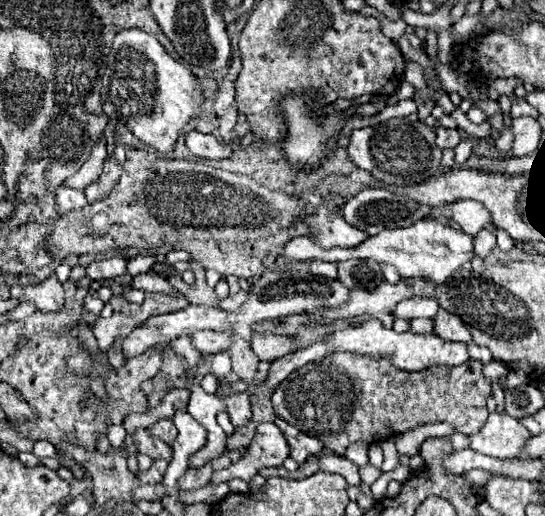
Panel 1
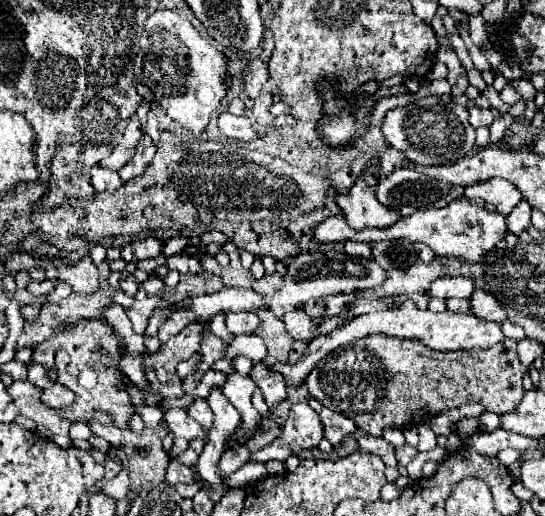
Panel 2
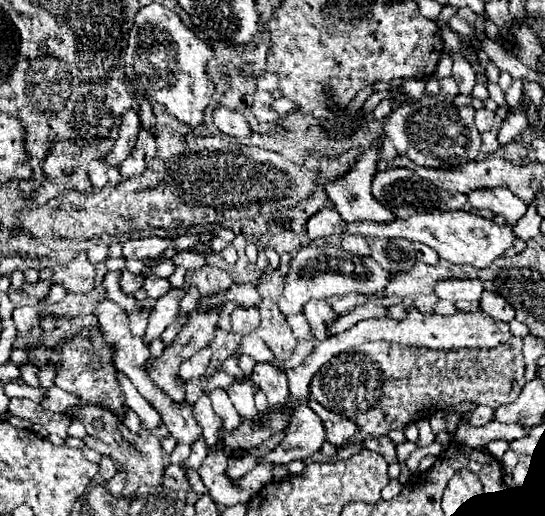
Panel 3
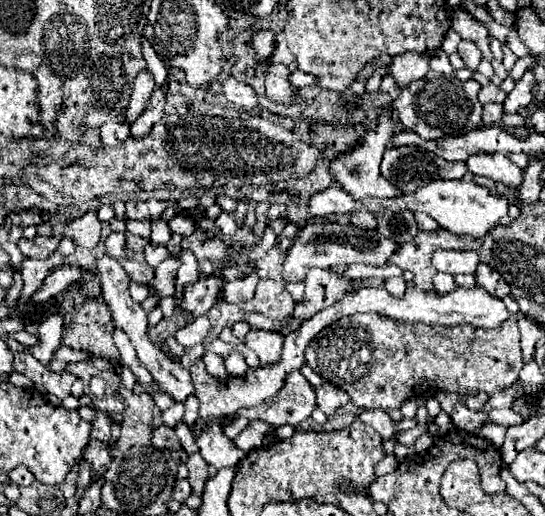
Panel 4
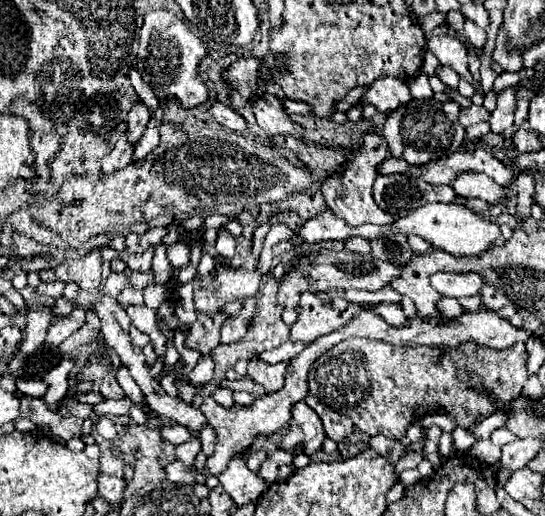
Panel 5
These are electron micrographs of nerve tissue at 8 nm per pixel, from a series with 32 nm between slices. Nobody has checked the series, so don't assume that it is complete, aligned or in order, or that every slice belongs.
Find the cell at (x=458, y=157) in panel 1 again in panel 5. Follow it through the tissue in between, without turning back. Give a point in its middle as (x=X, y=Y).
(x=503, y=119)

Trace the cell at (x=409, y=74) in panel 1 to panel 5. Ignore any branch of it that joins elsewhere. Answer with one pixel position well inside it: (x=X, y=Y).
(x=449, y=76)

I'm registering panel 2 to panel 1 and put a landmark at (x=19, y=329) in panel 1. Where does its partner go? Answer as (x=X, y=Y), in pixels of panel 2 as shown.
(x=54, y=312)

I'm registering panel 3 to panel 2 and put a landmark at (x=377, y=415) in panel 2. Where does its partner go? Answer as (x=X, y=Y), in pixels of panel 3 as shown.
(x=379, y=415)

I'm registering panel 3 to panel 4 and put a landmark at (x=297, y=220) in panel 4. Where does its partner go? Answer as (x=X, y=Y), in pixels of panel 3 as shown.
(x=293, y=246)

